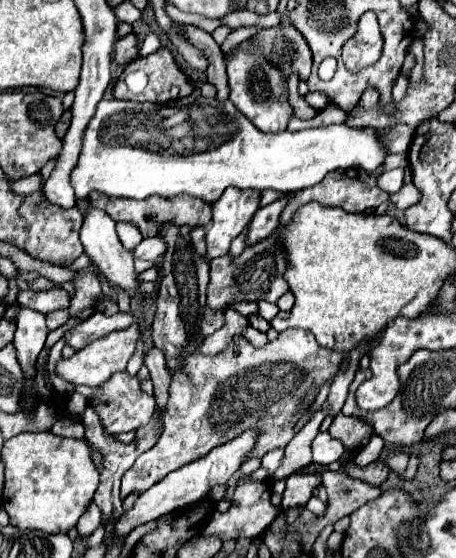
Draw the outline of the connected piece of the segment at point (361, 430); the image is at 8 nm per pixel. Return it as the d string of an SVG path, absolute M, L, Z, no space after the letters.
M337 414L333 418L333 424L329 428L329 434L333 438L339 438L343 442L345 450L357 452L357 450L361 450L369 442L369 438L373 434L373 428L371 428L369 422L365 422L361 418Z

